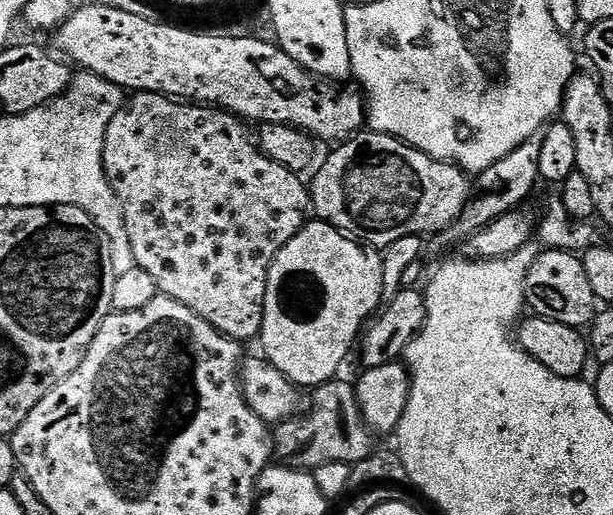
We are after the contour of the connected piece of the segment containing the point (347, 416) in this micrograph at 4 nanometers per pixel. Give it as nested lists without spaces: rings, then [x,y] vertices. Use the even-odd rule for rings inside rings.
[[[332,380],[314,387],[315,407],[306,414],[300,413],[287,422],[278,423],[273,430],[273,450],[280,459],[286,460],[290,465],[308,472],[314,472],[321,464],[333,464],[334,462],[350,462],[352,464],[365,460],[373,453],[371,446],[372,431],[367,428],[367,421],[359,411],[359,397],[355,395],[355,387],[349,381],[339,382]]]

